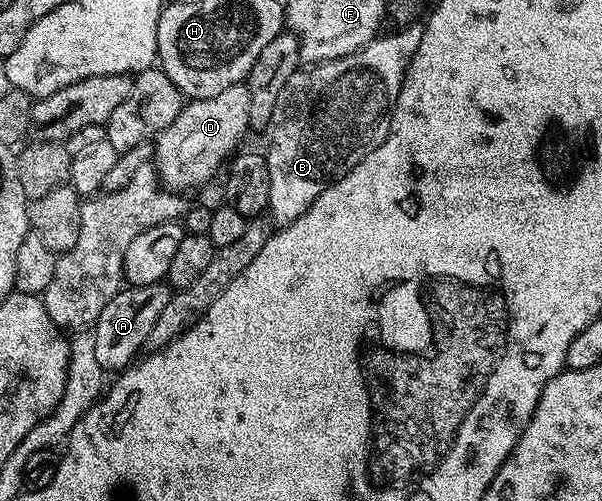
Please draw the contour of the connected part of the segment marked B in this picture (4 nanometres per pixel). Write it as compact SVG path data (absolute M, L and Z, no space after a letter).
M406 24L395 34L385 34L356 52L295 70L292 76L288 76L288 84L284 84L280 96L276 96L276 108L270 121L270 147L265 147L264 153L270 181L268 214L278 221L279 227L308 212L308 208L329 186L352 172L352 168L356 168L368 152L380 148L390 135L390 115L394 112L394 102L402 87L406 65L412 60L416 48L420 48L422 26Z

